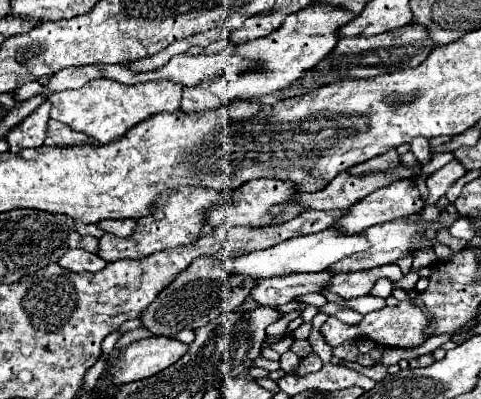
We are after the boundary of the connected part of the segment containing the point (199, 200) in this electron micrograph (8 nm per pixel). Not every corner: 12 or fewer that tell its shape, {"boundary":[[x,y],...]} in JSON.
{"boundary":[[207,188],[169,192],[129,238],[103,234],[105,262],[139,260],[199,238],[203,212],[231,200]]}

